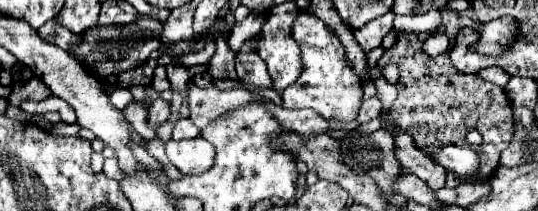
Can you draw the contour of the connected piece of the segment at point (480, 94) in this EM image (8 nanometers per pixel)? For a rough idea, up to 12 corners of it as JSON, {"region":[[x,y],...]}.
{"region":[[401,33],[379,69],[399,65],[391,117],[433,157],[483,135],[489,179],[515,133],[501,87],[459,73],[449,53]]}

